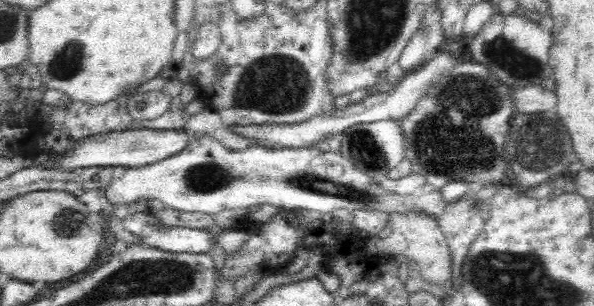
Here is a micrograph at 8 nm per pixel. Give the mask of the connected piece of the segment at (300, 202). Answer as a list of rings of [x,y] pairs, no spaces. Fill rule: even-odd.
[[[191,136],[187,147],[183,147],[179,153],[161,159],[155,163],[143,167],[126,168],[125,173],[119,179],[109,182],[104,188],[103,195],[109,201],[109,205],[115,207],[127,207],[139,201],[161,201],[165,207],[181,213],[204,213],[213,215],[225,209],[237,209],[251,207],[258,208],[262,203],[271,203],[277,208],[303,208],[317,213],[333,214],[337,209],[347,211],[378,211],[385,215],[403,216],[407,213],[422,213],[439,222],[443,213],[445,202],[440,190],[434,190],[419,197],[401,197],[393,192],[387,192],[381,183],[375,182],[368,175],[357,171],[349,161],[346,161],[341,153],[322,150],[318,146],[299,149],[265,150],[259,147],[251,147],[243,152],[235,152],[225,148],[219,141],[211,136]]]

